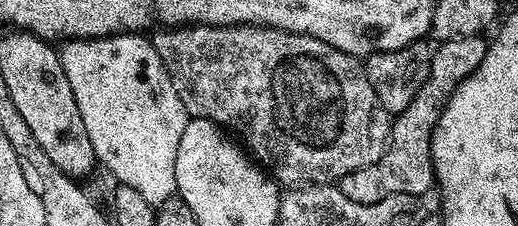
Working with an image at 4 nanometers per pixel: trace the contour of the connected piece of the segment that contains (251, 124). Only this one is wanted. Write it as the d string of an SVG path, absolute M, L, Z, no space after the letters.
M187 23L177 27L159 28L153 34L152 40L156 55L160 55L164 67L172 79L172 87L176 87L176 95L180 95L180 103L184 103L187 114L190 117L208 119L231 134L239 133L243 141L241 144L248 150L249 156L269 176L273 177L279 186L301 187L337 183L344 175L348 175L352 171L360 171L379 161L388 148L392 124L391 114L386 113L380 99L376 99L376 91L372 91L372 83L368 83L365 64L359 58L353 57L351 53L340 51L315 37L283 29L273 29L267 25L191 25Z

